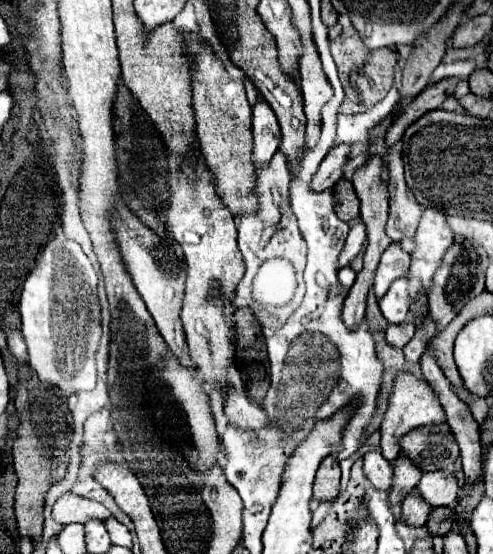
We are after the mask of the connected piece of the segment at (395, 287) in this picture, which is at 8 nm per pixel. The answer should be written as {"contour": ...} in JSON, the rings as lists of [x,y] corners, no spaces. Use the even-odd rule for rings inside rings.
{"contour":[[[398,277],[390,285],[386,295],[382,297],[380,311],[388,319],[388,323],[404,323],[404,321],[408,321],[410,303],[412,303],[412,297],[408,293],[408,279]]]}

